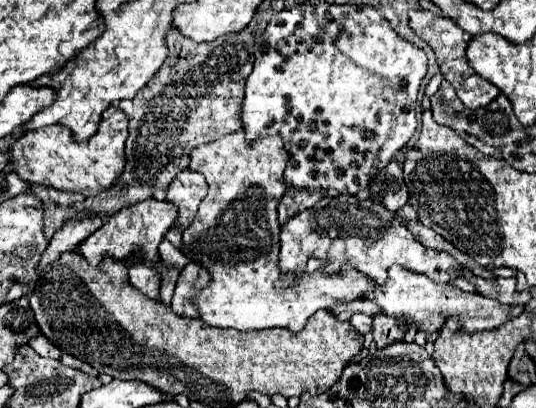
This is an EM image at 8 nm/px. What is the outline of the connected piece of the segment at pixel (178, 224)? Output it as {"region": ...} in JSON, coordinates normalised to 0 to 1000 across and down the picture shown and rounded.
{"region":[[[340,414],[340,424],[332,424],[328,439],[313,453],[310,488],[332,502],[325,556],[336,571],[358,547],[358,532],[366,532],[366,512],[381,488],[384,468],[388,468],[388,453],[377,424],[366,424],[358,414]]]}

